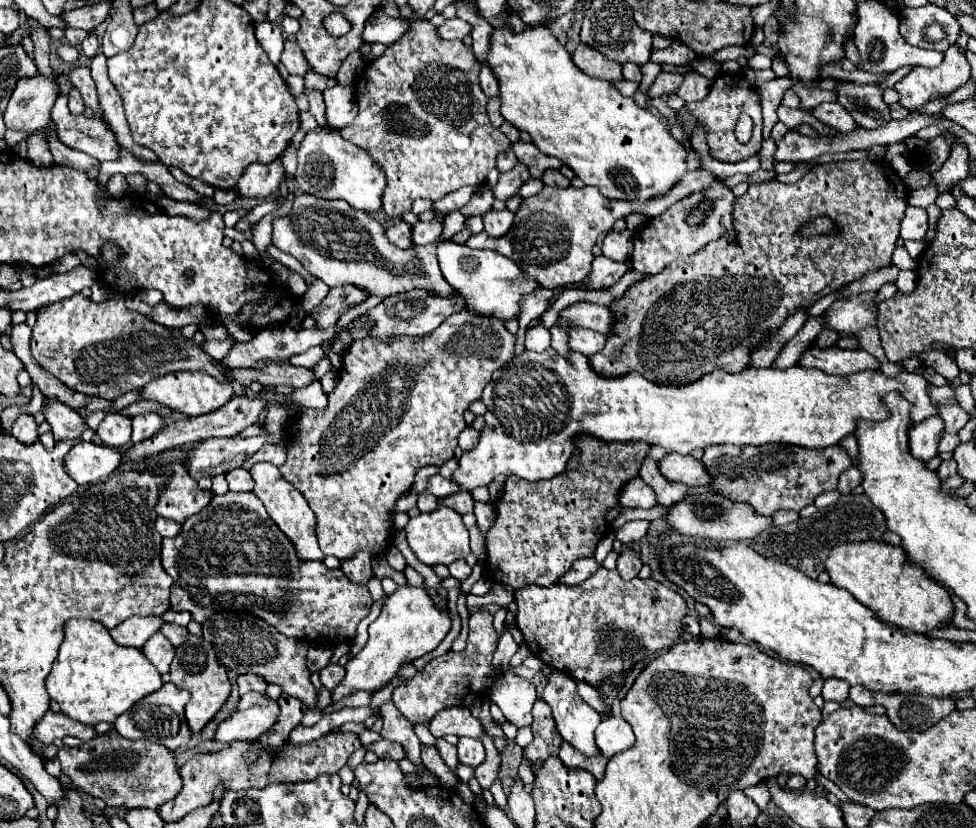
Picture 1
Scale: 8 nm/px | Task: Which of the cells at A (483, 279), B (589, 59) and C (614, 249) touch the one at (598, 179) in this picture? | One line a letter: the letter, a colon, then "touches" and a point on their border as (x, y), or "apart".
A: apart
B: touches (588, 74)
C: apart

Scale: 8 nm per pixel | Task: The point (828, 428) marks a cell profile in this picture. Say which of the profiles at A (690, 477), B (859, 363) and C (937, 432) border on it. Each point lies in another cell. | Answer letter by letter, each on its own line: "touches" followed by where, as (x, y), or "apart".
A: touches (678, 453)
B: touches (836, 374)
C: touches (925, 419)

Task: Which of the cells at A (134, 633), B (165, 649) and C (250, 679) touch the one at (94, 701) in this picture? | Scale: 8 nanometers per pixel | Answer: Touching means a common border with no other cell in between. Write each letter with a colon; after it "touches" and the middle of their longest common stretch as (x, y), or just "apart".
A: touches (121, 643)
B: touches (150, 661)
C: apart

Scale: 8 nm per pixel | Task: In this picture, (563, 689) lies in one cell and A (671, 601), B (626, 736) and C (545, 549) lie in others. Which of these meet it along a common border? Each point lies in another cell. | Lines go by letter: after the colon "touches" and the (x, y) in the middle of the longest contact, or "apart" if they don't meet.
A: touches (565, 673)
B: touches (595, 739)
C: apart

